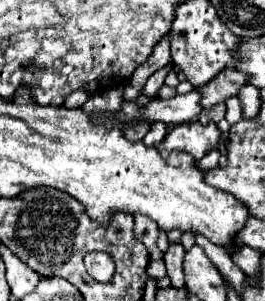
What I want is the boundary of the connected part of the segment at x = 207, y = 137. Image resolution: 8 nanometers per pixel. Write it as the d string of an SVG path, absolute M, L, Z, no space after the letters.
M188 121L182 125L176 125L172 131L166 133L166 137L156 143L156 149L162 153L170 151L184 151L196 161L208 155L212 149L218 147L220 131L214 123L202 125L200 121Z

